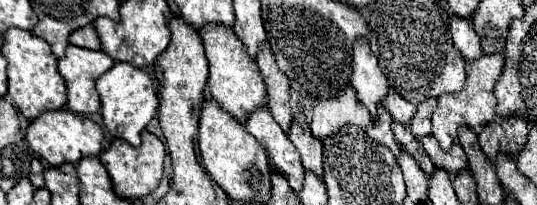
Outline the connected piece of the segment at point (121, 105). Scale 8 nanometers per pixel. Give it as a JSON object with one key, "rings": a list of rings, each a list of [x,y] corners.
{"rings":[[[114,63],[108,73],[100,75],[96,81],[96,91],[100,95],[102,103],[102,121],[112,137],[120,137],[128,141],[130,145],[140,145],[140,133],[146,129],[146,125],[152,121],[152,117],[158,111],[158,97],[156,89],[152,85],[152,79],[148,73],[144,73],[138,67],[132,67],[130,63]]]}

